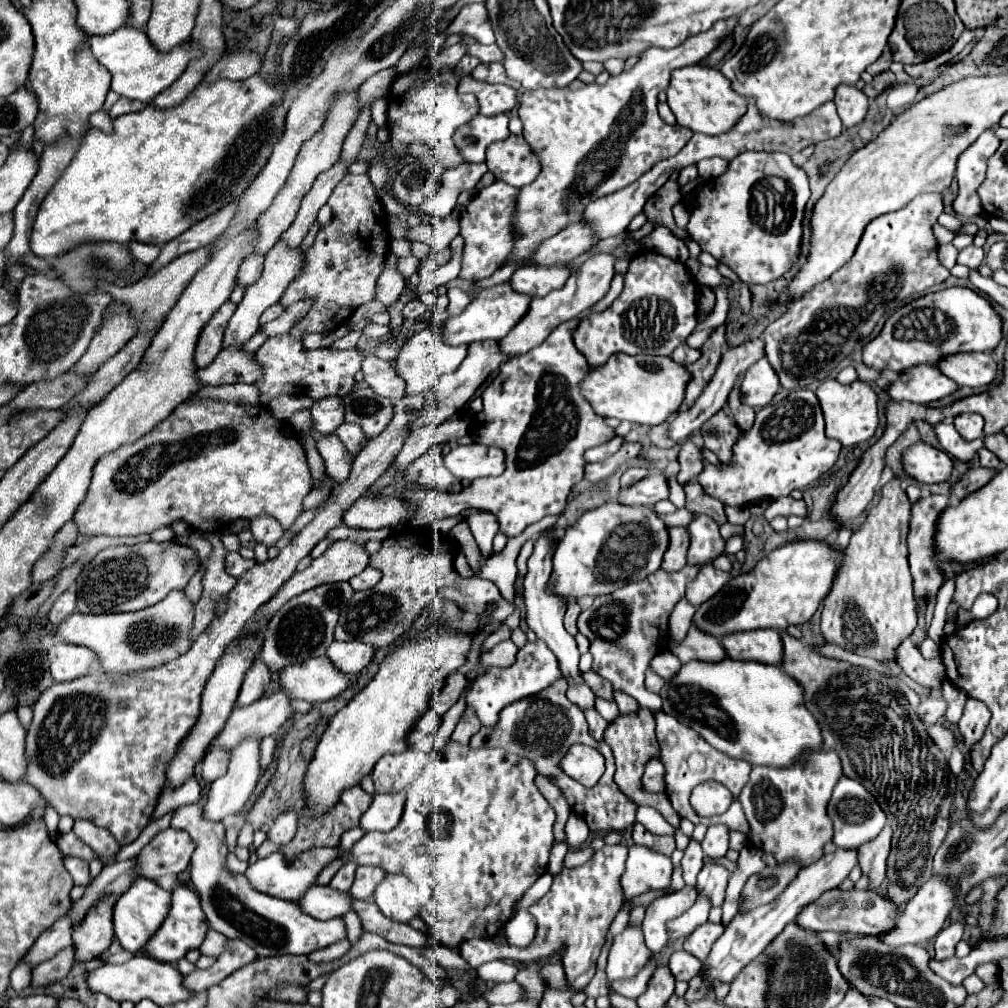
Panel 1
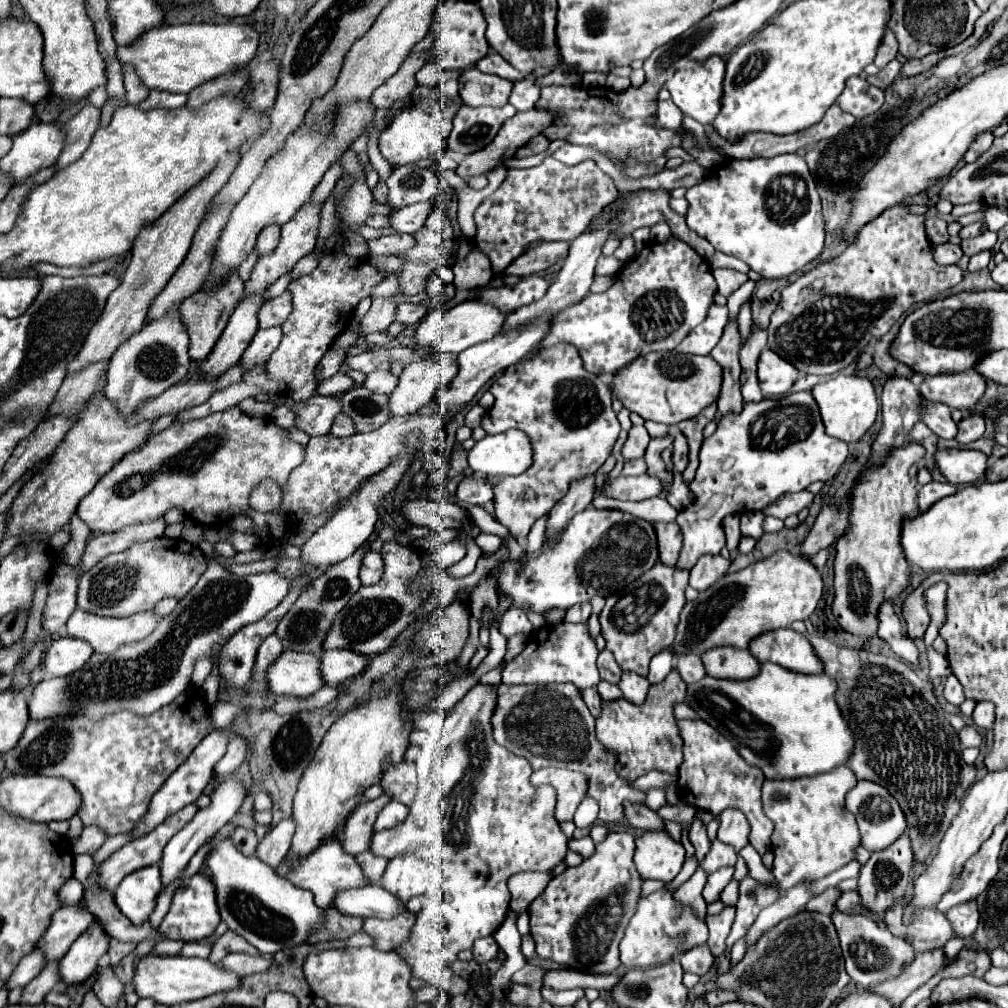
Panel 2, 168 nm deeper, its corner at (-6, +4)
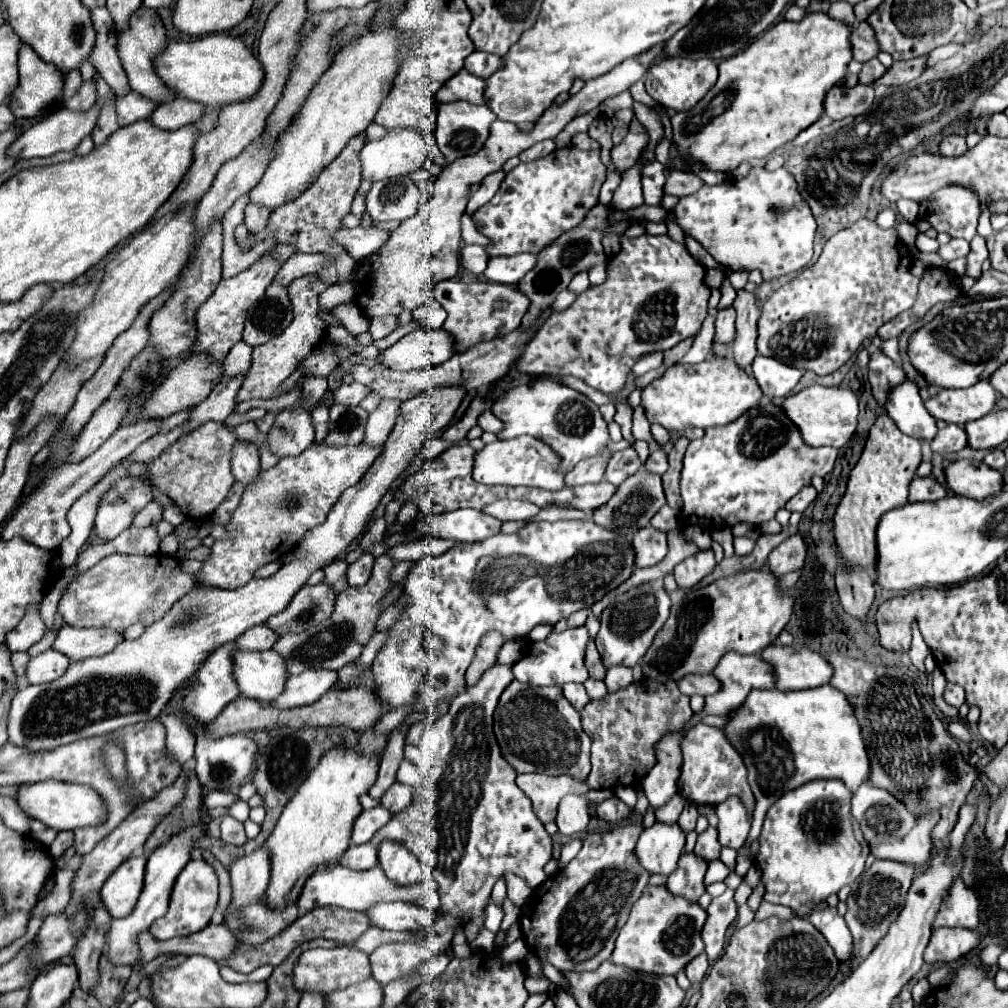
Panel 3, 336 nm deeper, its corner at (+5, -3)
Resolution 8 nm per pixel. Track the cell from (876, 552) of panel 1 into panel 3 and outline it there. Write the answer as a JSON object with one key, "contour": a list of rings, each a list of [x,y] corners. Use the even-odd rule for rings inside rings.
{"contour":[[[886,413],[878,415],[870,429],[862,457],[850,473],[846,495],[842,497],[836,515],[836,547],[848,559],[848,567],[874,569],[876,565],[876,525],[880,517],[896,507],[908,503],[908,483],[916,475],[922,461],[924,439],[912,439],[904,435]]]}

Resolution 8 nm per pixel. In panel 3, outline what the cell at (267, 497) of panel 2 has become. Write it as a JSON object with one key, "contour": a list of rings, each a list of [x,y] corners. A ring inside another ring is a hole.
{"contour":[[[238,441],[232,449],[232,475],[236,477],[236,481],[248,485],[258,477],[258,467],[260,467],[260,459],[258,459],[258,449],[254,443],[250,441]]]}

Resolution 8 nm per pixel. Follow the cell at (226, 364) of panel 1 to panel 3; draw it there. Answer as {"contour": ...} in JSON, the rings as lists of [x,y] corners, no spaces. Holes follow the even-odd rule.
{"contour":[[[134,421],[130,425],[122,425],[114,431],[114,435],[90,457],[78,461],[78,463],[62,463],[56,469],[52,469],[36,489],[32,489],[30,495],[26,495],[20,505],[16,507],[14,515],[8,519],[6,527],[2,529],[2,537],[10,541],[12,537],[22,537],[24,541],[38,545],[42,549],[54,551],[60,547],[60,543],[70,535],[70,525],[66,521],[66,513],[72,507],[72,503],[90,491],[118,461],[126,459],[140,443],[156,435],[160,427],[160,421]]]}

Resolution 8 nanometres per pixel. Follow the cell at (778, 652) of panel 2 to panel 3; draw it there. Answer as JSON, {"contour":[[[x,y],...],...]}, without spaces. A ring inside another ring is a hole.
{"contour":[[[802,645],[766,647],[762,659],[768,659],[776,671],[776,687],[780,691],[800,691],[822,687],[832,679],[832,665],[816,651]]]}

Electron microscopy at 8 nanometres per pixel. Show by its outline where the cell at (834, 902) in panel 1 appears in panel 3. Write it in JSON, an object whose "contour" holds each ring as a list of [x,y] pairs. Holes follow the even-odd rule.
{"contour":[[[936,929],[924,951],[926,963],[952,963],[974,951],[982,941],[982,933],[972,929]]]}

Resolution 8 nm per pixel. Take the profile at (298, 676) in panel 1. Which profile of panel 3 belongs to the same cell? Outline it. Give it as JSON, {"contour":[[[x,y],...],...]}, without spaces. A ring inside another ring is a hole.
{"contour":[[[236,647],[232,669],[240,693],[256,701],[276,699],[284,691],[284,681],[288,679],[284,659],[272,649],[242,651]]]}

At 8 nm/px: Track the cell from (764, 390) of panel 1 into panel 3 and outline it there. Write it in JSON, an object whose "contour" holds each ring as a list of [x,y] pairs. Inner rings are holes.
{"contour":[[[756,355],[754,363],[752,363],[752,375],[756,377],[764,395],[786,397],[796,387],[796,383],[800,381],[800,377],[804,373],[800,369],[788,367],[776,359]]]}

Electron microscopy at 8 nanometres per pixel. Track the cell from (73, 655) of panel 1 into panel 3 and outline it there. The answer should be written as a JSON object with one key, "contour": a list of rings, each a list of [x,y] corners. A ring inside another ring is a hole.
{"contour":[[[48,649],[36,657],[32,657],[26,665],[26,681],[30,685],[40,685],[40,683],[50,683],[54,679],[58,679],[60,675],[64,675],[64,671],[68,669],[70,661],[66,655]]]}

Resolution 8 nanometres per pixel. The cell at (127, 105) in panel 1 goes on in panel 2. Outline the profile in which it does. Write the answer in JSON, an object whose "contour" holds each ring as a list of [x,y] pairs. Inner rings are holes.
{"contour":[[[125,66],[123,68],[123,76],[125,76],[125,102],[127,104],[141,104],[149,96],[149,90],[143,88],[143,84],[135,76],[133,68]]]}

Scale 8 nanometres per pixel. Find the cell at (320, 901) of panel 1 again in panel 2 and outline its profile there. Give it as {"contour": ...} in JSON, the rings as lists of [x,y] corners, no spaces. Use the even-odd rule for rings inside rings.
{"contour":[[[379,884],[337,892],[331,906],[335,906],[335,910],[339,912],[345,912],[347,916],[361,918],[393,918],[399,910],[403,910],[399,900],[383,890]]]}

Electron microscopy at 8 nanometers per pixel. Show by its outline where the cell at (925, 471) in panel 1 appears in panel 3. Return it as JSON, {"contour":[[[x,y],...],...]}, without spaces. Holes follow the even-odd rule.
{"contour":[[[976,459],[952,461],[946,467],[946,481],[956,495],[968,499],[986,499],[986,495],[996,495],[1004,489],[1002,471],[990,469],[986,463],[978,463]]]}

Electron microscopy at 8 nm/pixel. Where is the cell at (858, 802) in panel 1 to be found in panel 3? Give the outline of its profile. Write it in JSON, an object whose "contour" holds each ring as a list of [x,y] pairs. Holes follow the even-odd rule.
{"contour":[[[866,783],[852,797],[852,815],[860,823],[862,833],[870,845],[870,851],[878,859],[890,859],[890,861],[908,863],[914,867],[926,865],[932,859],[934,841],[932,841],[930,833],[940,819],[940,815],[936,815],[936,811],[928,811],[922,817],[912,815],[904,807],[904,803],[900,803],[896,797],[892,797],[892,793]]]}

